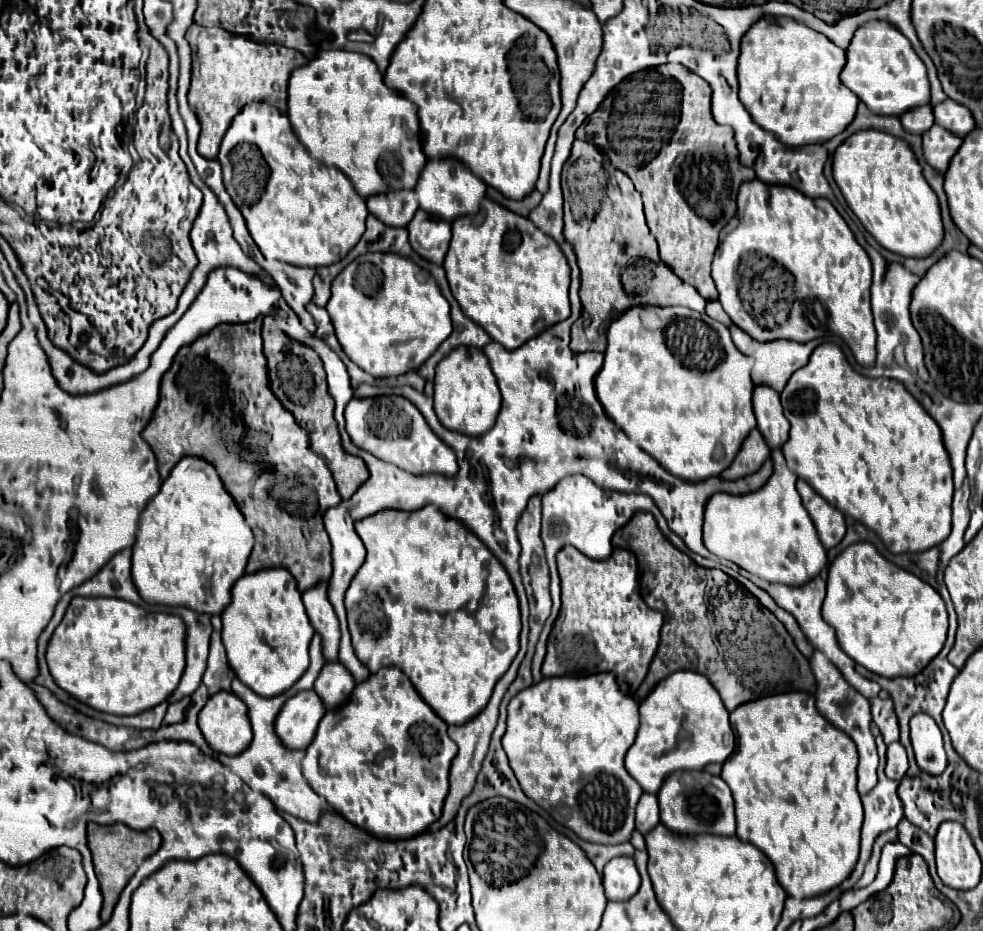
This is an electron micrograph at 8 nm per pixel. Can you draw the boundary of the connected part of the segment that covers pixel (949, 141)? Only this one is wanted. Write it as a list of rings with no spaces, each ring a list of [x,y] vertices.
[[[934,124],[930,130],[926,130],[926,134],[922,134],[922,144],[924,144],[926,162],[944,174],[950,164],[950,158],[956,154],[956,150],[962,144],[962,138]]]

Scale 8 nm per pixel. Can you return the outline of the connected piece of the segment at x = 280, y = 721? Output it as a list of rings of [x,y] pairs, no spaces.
[[[302,690],[292,696],[276,718],[276,734],[284,746],[304,750],[314,740],[316,726],[326,714],[320,696],[314,690]]]

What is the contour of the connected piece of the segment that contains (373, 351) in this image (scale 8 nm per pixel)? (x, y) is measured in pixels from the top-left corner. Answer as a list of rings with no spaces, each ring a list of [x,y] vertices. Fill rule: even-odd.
[[[368,252],[350,262],[334,278],[326,310],[332,318],[338,342],[350,360],[372,376],[400,376],[408,370],[418,370],[418,366],[426,362],[452,332],[450,304],[442,296],[436,278],[410,258],[394,252]]]

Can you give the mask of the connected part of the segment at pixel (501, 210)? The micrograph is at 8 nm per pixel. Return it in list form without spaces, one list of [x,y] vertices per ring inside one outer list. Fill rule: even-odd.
[[[490,198],[482,200],[478,212],[460,216],[452,222],[452,240],[444,260],[444,268],[452,294],[460,302],[464,314],[482,324],[490,338],[500,342],[508,350],[522,346],[548,326],[570,316],[570,266],[562,248],[548,234],[536,228],[530,218],[510,212]]]

